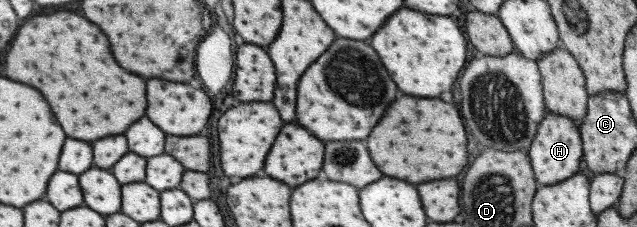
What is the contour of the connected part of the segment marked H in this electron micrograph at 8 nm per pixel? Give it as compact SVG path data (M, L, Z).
M547 111L537 124L537 131L530 141L527 157L537 185L553 185L579 171L582 160L580 133L575 121L569 117Z

